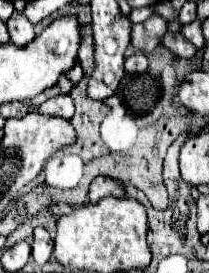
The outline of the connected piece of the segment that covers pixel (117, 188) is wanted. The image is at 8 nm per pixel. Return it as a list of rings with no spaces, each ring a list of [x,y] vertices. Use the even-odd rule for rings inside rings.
[[[98,176],[92,184],[90,184],[90,202],[96,204],[98,200],[102,200],[104,196],[114,196],[114,198],[124,198],[124,188],[120,186],[118,180],[114,178],[104,178]]]

